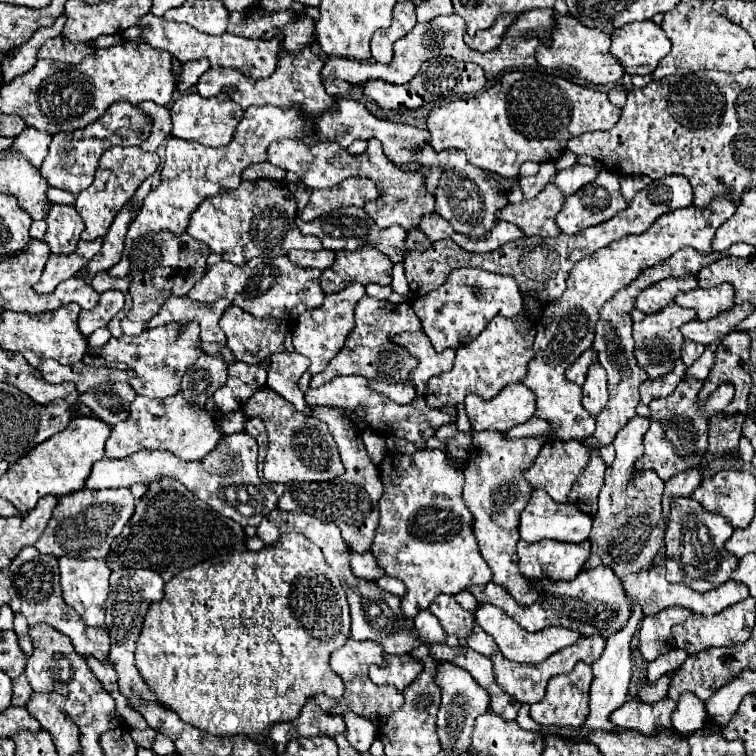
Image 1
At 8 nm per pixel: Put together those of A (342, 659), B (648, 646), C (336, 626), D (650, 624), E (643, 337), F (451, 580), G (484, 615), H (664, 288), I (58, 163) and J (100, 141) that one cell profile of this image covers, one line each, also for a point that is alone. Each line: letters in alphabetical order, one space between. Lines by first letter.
A
B D
C
E
F
G
H
I J

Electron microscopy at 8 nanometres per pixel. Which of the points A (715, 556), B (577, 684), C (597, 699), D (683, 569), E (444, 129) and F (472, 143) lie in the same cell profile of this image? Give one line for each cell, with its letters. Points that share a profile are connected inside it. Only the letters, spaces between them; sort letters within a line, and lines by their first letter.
A D
B
C
E F

